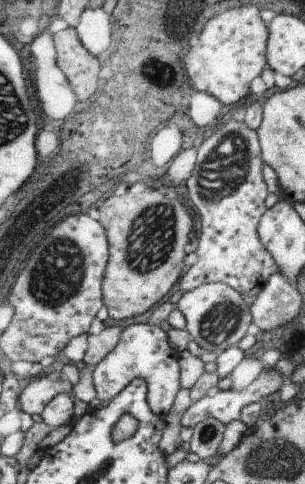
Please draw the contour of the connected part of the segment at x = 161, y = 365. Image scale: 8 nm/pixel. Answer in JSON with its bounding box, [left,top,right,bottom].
[92,322,182,416]

